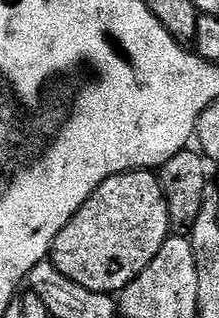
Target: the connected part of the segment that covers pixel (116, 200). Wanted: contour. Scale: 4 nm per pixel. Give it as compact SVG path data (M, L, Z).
M124 170L105 178L88 201L75 212L72 220L64 224L54 241L52 264L64 277L80 283L84 288L113 295L125 290L137 274L144 272L144 268L157 259L160 248L171 234L170 213L159 175L154 170Z

